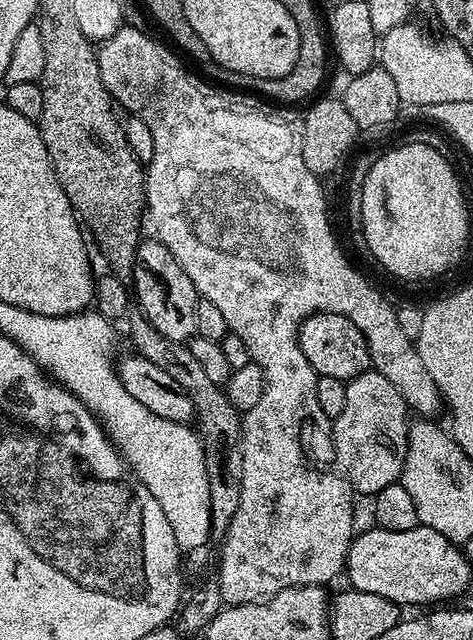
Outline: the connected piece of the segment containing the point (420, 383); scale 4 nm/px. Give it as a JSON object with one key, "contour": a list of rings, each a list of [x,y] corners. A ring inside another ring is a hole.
{"contour":[[[123,27],[116,31],[116,35],[101,42],[97,46],[96,52],[100,79],[103,80],[103,85],[111,98],[119,106],[122,104],[127,109],[127,114],[142,118],[149,130],[152,131],[152,138],[155,139],[155,155],[144,169],[144,209],[148,215],[150,212],[150,221],[154,224],[155,231],[158,232],[155,233],[157,240],[162,241],[164,247],[168,247],[168,251],[172,251],[176,263],[180,263],[180,267],[184,267],[184,275],[188,275],[188,279],[192,279],[199,298],[213,303],[224,314],[230,332],[240,335],[240,339],[244,339],[244,347],[248,347],[251,362],[258,365],[260,371],[264,371],[264,379],[266,380],[264,395],[260,399],[260,403],[245,410],[242,417],[242,432],[236,454],[238,478],[240,479],[240,505],[236,507],[236,515],[232,515],[232,523],[228,527],[226,536],[221,538],[222,562],[219,563],[218,574],[216,574],[223,602],[226,605],[247,605],[253,601],[265,601],[266,598],[276,595],[288,587],[296,587],[297,585],[329,586],[329,581],[337,573],[341,574],[345,570],[350,543],[356,536],[352,527],[355,494],[352,492],[350,482],[342,476],[341,472],[332,468],[336,461],[332,418],[324,415],[324,411],[320,411],[320,403],[316,403],[316,383],[319,376],[315,373],[312,363],[308,363],[308,359],[304,359],[304,351],[300,351],[298,346],[298,332],[304,322],[313,313],[335,313],[358,322],[358,326],[366,334],[373,372],[384,375],[384,379],[388,379],[388,383],[392,383],[392,387],[396,387],[396,391],[400,391],[400,395],[406,401],[407,410],[414,412],[415,409],[419,418],[434,419],[437,418],[438,412],[443,412],[444,402],[441,391],[436,387],[436,379],[432,379],[432,375],[428,375],[428,367],[424,367],[424,359],[420,359],[417,344],[411,337],[404,335],[404,330],[400,327],[397,308],[393,304],[390,306],[382,298],[381,291],[373,289],[350,266],[349,259],[342,254],[342,249],[338,246],[337,239],[334,238],[334,229],[330,226],[330,217],[326,214],[326,197],[322,194],[323,182],[312,171],[308,171],[308,163],[304,163],[299,130],[295,126],[293,129],[288,122],[281,121],[278,117],[269,117],[268,114],[261,113],[258,109],[249,109],[246,105],[238,105],[233,109],[232,106],[226,105],[225,95],[217,93],[213,89],[215,86],[209,80],[206,80],[207,82],[201,81],[196,74],[189,73],[182,66],[183,58],[173,48],[170,49],[165,49],[160,42],[153,41],[142,29]]]}

